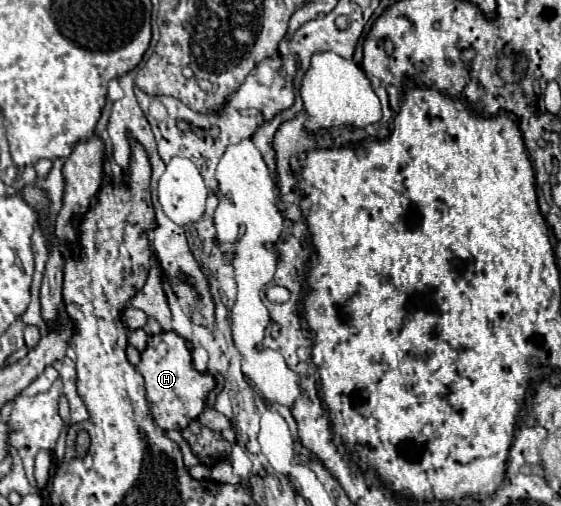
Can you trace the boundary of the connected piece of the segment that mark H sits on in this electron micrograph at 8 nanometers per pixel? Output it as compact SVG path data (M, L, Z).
M160 332L148 340L148 348L142 352L138 372L144 378L154 422L162 430L184 430L194 418L200 416L204 410L206 394L214 388L214 378L194 370L186 340L174 332Z

